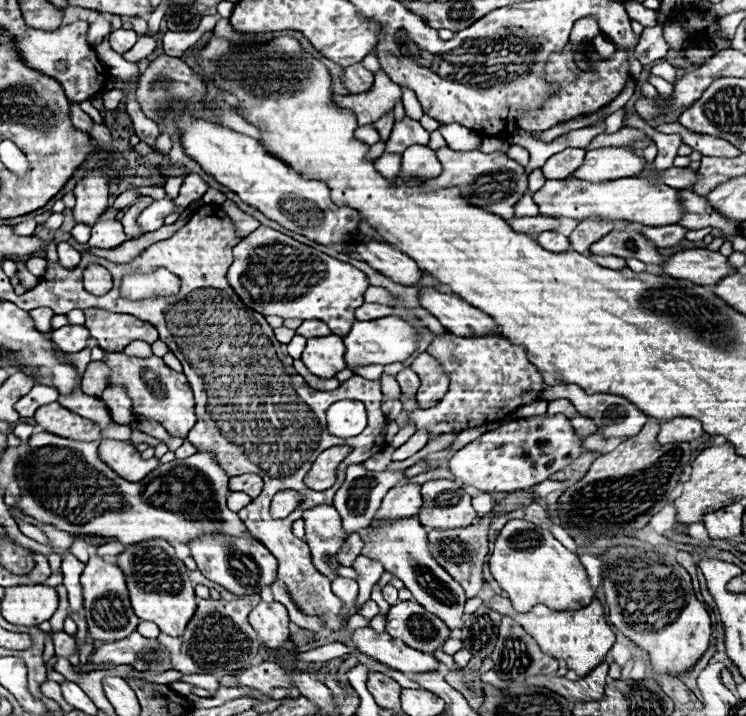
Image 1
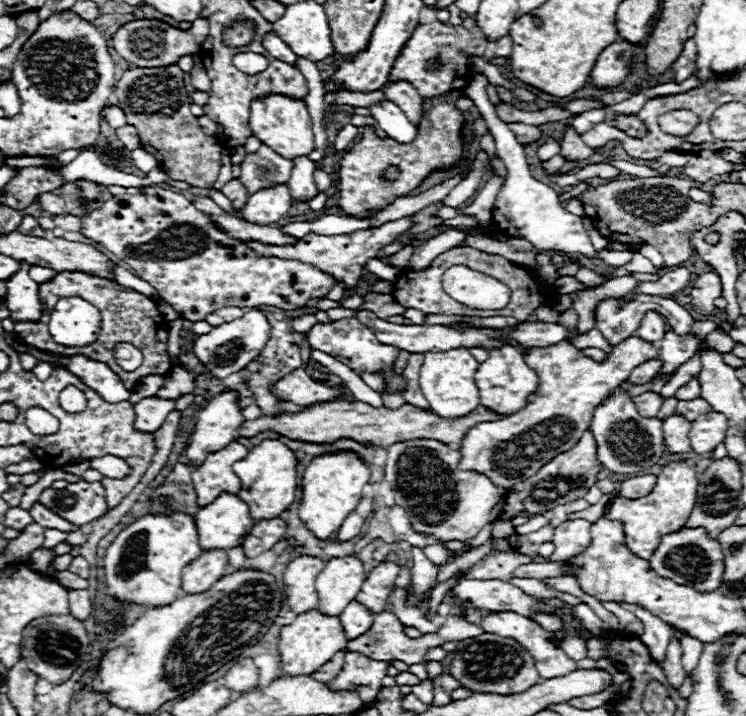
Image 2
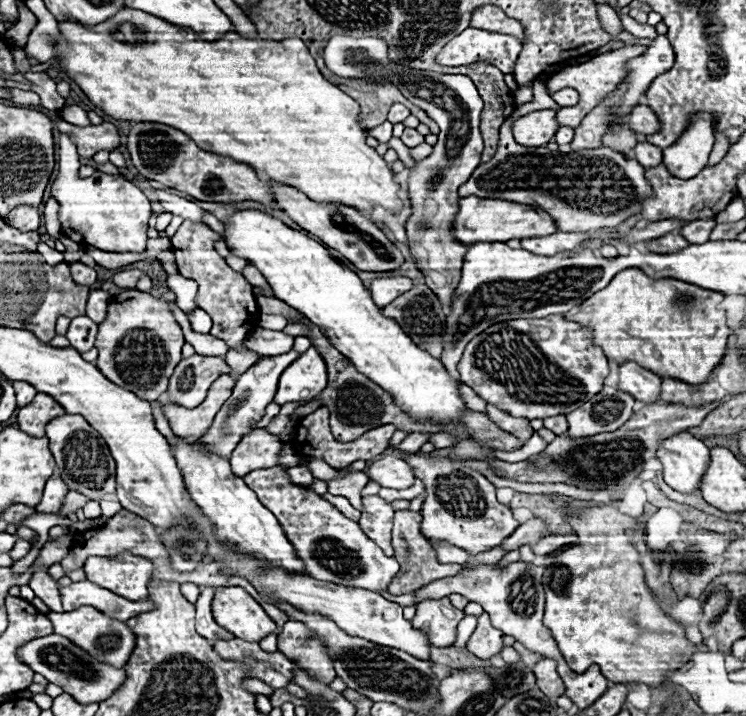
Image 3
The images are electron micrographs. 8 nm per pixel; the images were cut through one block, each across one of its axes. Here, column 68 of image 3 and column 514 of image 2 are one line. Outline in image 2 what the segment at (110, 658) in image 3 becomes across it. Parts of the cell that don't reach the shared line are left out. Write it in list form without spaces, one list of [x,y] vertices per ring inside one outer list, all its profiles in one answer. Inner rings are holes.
[[[470,602],[464,604],[462,612],[464,612],[464,618],[468,622],[482,626],[484,632],[490,632],[490,634],[496,634],[496,636],[502,636],[502,638],[516,638],[516,642],[520,642],[520,646],[524,646],[532,654],[540,678],[544,678],[544,680],[556,678],[556,676],[560,678],[560,676],[566,676],[566,674],[576,670],[576,662],[564,654],[564,650],[558,646],[558,642],[554,642],[554,634],[542,630],[542,626],[538,626],[534,620],[530,620],[526,616],[520,616],[516,612],[508,612],[508,610],[506,612],[498,610],[498,612],[492,612],[492,614],[484,614],[480,608],[474,608]]]

